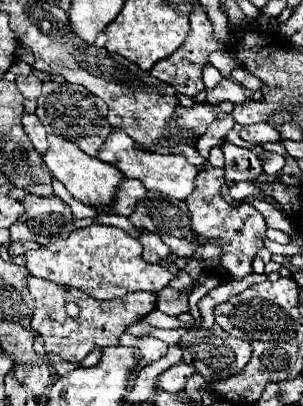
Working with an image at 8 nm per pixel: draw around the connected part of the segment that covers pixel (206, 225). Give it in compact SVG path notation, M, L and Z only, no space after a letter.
M205 167L199 171L195 181L195 191L187 197L187 207L191 213L191 229L197 237L207 239L207 243L221 247L221 255L217 261L217 269L225 279L241 281L243 277L253 273L253 259L257 257L257 249L263 247L267 225L261 221L261 213L253 205L231 207L223 195L221 187L225 185L225 171L217 167Z

